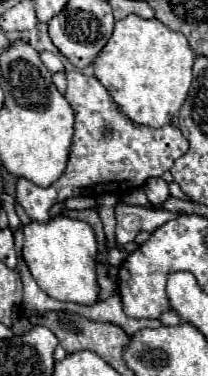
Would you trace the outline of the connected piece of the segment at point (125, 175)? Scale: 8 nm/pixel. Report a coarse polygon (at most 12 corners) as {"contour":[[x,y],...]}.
{"contour":[[67,72],[75,134],[61,178],[17,178],[31,220],[75,196],[123,196],[171,170],[175,124],[131,122],[97,78]]}

